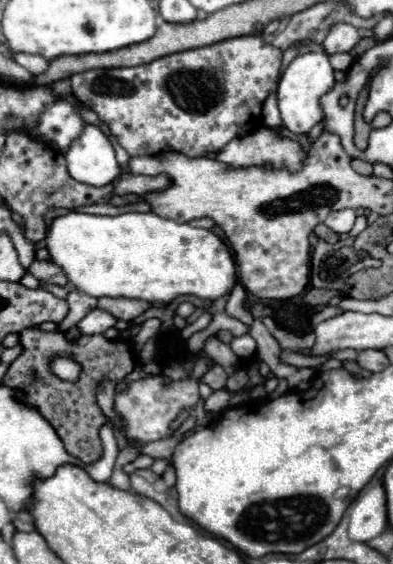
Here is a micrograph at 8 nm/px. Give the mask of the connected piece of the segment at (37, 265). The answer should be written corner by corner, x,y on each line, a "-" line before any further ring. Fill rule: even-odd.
35,260
35,262
29,266
27,272
31,272
37,280
45,280
45,282
51,282
51,284
67,286
67,276
65,276
65,272
63,272
57,264
53,264
53,262
39,262
39,260

